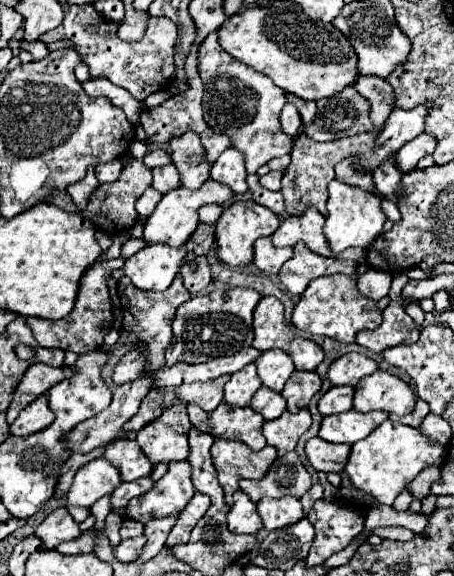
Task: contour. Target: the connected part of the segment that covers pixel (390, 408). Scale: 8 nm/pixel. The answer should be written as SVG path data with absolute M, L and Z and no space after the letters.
M378 369L356 385L354 409L360 413L380 409L394 415L408 415L414 409L414 403L416 399L410 385L390 371Z

